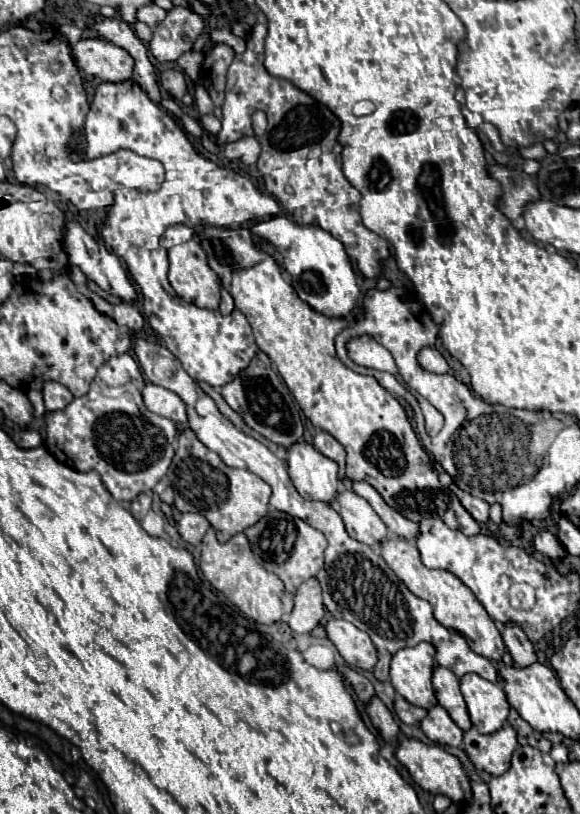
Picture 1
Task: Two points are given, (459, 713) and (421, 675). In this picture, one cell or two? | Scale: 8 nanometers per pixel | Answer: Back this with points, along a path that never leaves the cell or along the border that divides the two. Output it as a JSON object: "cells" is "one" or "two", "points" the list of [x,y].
{"cells":"two","points":[[436,665],[435,669],[433,670],[432,683],[438,700],[438,705]]}

